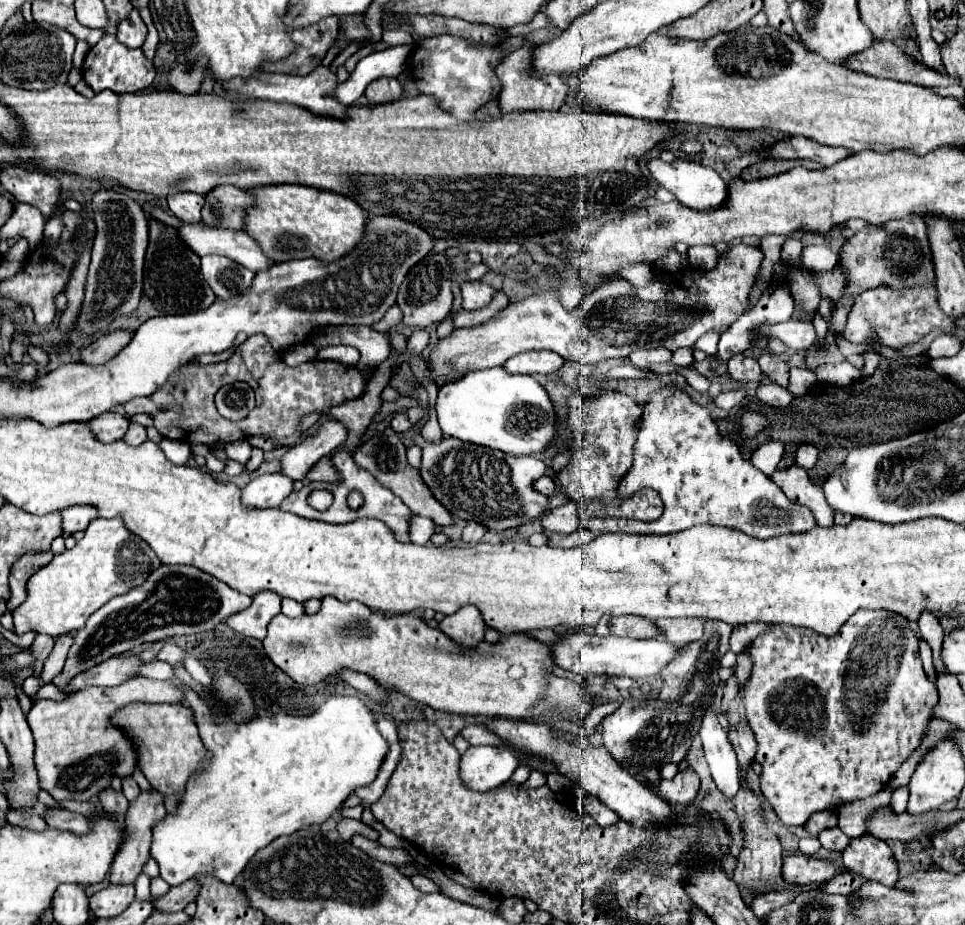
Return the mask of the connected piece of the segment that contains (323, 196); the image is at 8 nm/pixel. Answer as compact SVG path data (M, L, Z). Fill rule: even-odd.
M270 185L258 187L252 193L256 203L246 215L246 233L258 239L266 257L276 263L306 257L332 263L352 253L364 239L368 211L346 195L304 185Z

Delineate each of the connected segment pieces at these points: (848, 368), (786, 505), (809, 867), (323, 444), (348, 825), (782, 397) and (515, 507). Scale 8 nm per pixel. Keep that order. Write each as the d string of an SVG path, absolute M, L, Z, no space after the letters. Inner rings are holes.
M840 361L840 363L822 363L814 369L816 379L818 381L828 381L828 383L836 383L836 385L848 385L852 381L856 381L862 373L860 369L856 369L852 363L848 361Z
M662 385L646 403L644 421L634 443L634 463L620 481L620 499L630 499L638 491L654 489L664 501L660 519L646 523L636 519L582 519L580 533L678 533L698 523L718 523L738 529L750 537L768 539L786 533L806 533L816 527L814 515L794 501L790 501L778 485L772 483L750 460L740 455L741 444L768 429L768 419L758 411L744 411L740 417L740 431L720 433L708 409L696 405L684 391Z
M808 855L784 857L782 865L782 877L786 879L786 883L796 883L796 885L822 883L846 871L848 871L846 867L840 867L832 859L814 859Z
M330 417L324 421L312 435L304 437L304 441L296 443L282 457L282 473L290 475L290 479L302 479L308 469L318 463L324 455L330 455L338 449L348 437L348 429L342 421Z
M340 819L338 821L338 833L348 841L352 835L356 835L356 833L360 833L360 835L364 835L364 837L368 837L368 839L378 839L378 833L374 831L374 829L370 829L370 827L366 827L362 821L356 821L356 819Z
M774 383L761 384L756 390L756 397L774 408L788 407L794 398L785 388Z
M414 431L414 443L422 447L422 479L454 517L482 523L490 531L506 531L536 521L550 509L548 497L534 489L534 481L548 473L548 465L538 457L514 457L454 437L428 443L418 431Z

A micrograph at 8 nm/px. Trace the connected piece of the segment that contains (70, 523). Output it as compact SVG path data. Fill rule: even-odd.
M72 505L62 511L62 529L64 535L72 535L76 531L84 531L92 519L98 517L98 509L90 505Z

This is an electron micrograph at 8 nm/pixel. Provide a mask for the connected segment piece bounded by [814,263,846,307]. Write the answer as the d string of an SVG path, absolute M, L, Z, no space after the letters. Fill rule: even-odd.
M840 263L832 271L828 271L828 273L818 273L814 283L818 287L820 297L826 297L832 307L838 303L838 297L846 299L846 293L844 293L846 275L844 275L844 269L840 267Z

